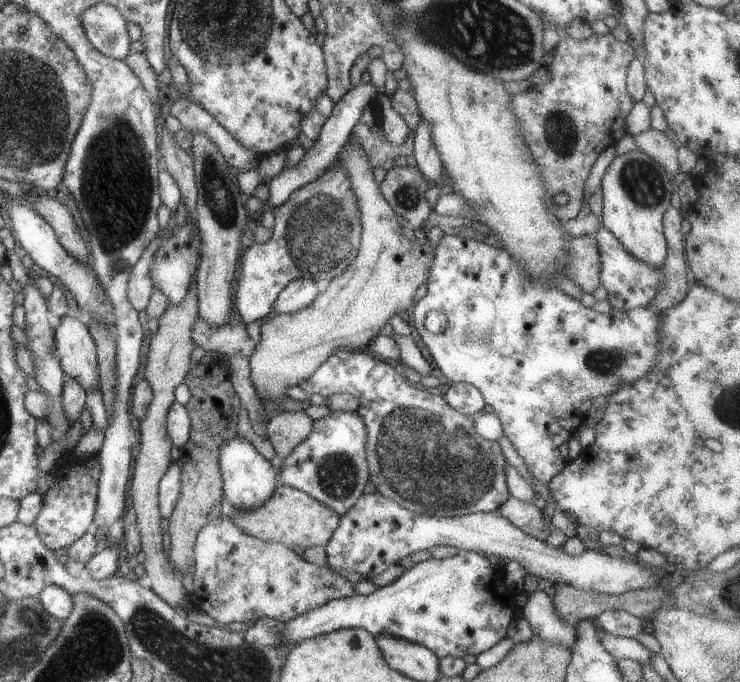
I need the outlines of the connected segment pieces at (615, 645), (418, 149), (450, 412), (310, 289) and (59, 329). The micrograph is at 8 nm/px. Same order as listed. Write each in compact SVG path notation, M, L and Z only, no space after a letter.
M600 631L599 642L605 652L608 652L616 661L631 659L641 666L649 665L649 660L651 660L649 656L652 653L639 644L635 638L616 637L605 631Z
M423 119L415 127L412 153L415 157L416 167L425 176L430 186L439 184L442 164L437 154L437 148L431 142L429 125Z
M334 350L298 386L307 397L319 394L325 398L345 392L357 398L357 412L367 428L365 454L369 488L383 498L393 500L401 508L410 510L413 514L454 517L476 512L495 512L507 500L509 494L504 470L506 462L499 443L489 442L473 430L475 417L453 410L436 391L408 383L399 369L391 367L389 363L375 360L371 354L362 354L361 350Z
M293 279L279 290L267 317L278 314L290 314L305 308L307 303L321 291L323 283L309 279Z
M68 313L59 318L54 336L55 354L65 377L83 386L84 392L99 388L96 346L87 327Z

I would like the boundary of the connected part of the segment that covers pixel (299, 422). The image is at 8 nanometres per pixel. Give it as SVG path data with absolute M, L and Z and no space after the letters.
M302 410L301 412L278 411L270 417L263 428L275 454L283 459L291 452L295 444L311 432L312 420Z

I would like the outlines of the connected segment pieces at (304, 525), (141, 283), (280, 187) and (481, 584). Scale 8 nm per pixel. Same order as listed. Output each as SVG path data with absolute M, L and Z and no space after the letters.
M277 482L273 494L267 502L263 502L255 510L239 510L231 508L228 518L245 535L253 536L261 541L281 543L292 549L293 546L309 548L312 546L324 547L331 538L333 531L339 526L339 516L311 498L305 491L296 487L285 486Z
M161 230L155 234L155 238L142 251L139 260L131 267L127 281L127 298L136 311L143 310L149 300L152 290L152 280L149 276L149 265L153 260L155 250L159 248Z
M359 81L356 86L353 86L351 90L349 89L337 102L334 102L331 114L323 123L317 140L303 154L301 160L294 166L283 168L279 174L275 174L273 178L265 182L269 194L266 201L271 208L283 204L293 190L301 188L304 184L315 180L317 176L336 162L339 149L347 141L351 128L353 128L357 118L359 118L363 106L365 104L375 103L377 94L377 88L372 83L363 84L363 82Z
M459 551L455 556L444 559L429 559L415 564L413 568L403 571L403 574L387 586L376 587L375 592L365 595L353 595L333 599L309 612L284 622L283 632L279 634L283 646L294 645L299 641L347 627L365 629L374 637L377 634L395 636L407 642L415 642L428 648L435 656L443 658L463 658L467 654L477 656L497 644L507 636L507 628L513 623L516 606L513 603L515 592L503 583L503 562L490 559L481 553Z

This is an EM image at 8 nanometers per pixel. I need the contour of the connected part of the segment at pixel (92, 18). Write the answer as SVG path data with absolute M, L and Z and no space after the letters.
M100 1L85 8L80 19L85 36L95 50L113 59L127 56L131 40L123 13Z

